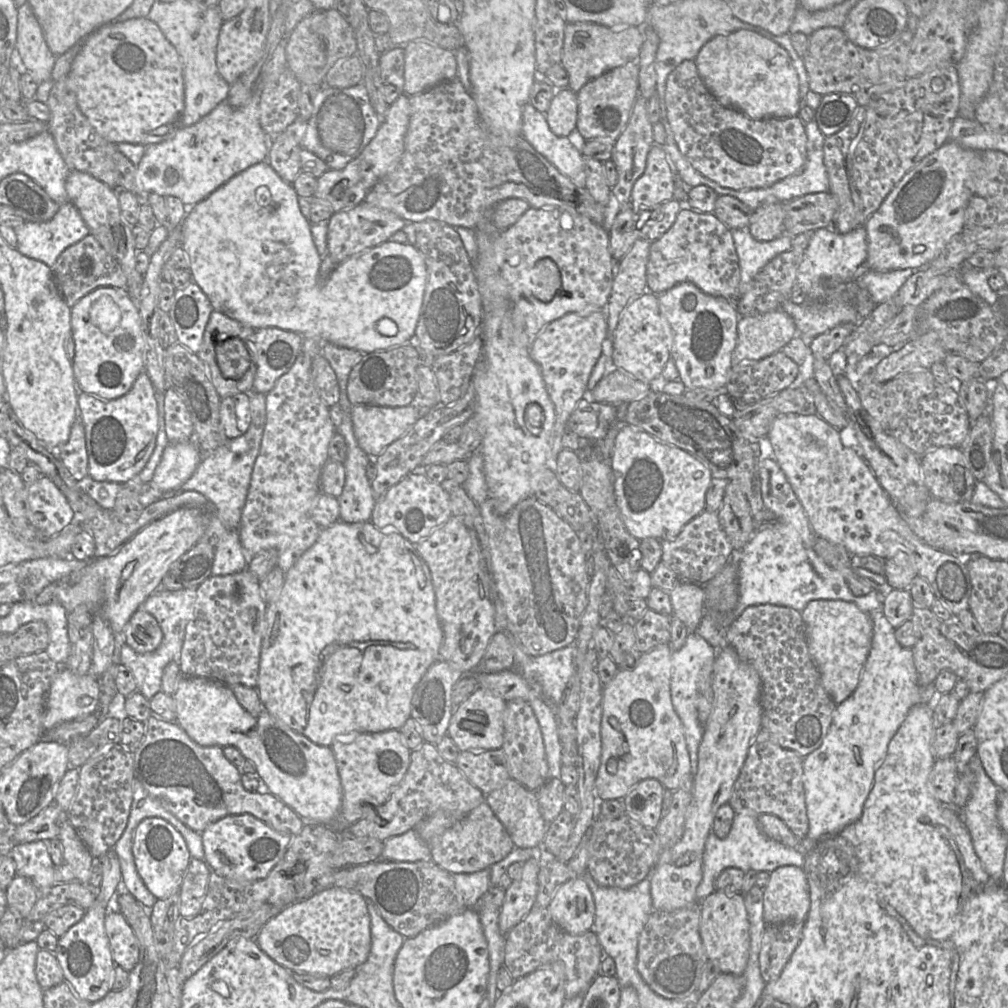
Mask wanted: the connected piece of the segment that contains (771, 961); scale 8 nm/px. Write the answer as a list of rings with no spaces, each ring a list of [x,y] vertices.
[[[804,921],[768,924],[761,941],[759,968],[765,983],[776,980],[801,941]]]

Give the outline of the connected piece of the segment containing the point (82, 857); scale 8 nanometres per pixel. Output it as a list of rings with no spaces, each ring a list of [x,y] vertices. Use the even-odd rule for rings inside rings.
[[[68,821],[62,824],[58,840],[63,846],[65,863],[70,865],[76,881],[88,885],[93,856]]]

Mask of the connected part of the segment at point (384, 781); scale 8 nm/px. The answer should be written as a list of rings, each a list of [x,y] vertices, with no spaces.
[[[386,730],[376,733],[352,733],[337,738],[330,746],[333,751],[340,782],[343,790],[342,806],[340,809],[337,828],[333,828],[338,834],[344,831],[350,824],[366,817],[375,807],[385,803],[395,787],[401,782],[410,764],[411,750],[404,744],[401,733],[398,730]]]

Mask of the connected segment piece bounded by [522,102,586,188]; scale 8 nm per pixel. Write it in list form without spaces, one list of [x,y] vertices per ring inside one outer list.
[[[527,102],[522,110],[522,136],[561,174],[576,186],[585,188],[584,156],[568,137],[556,136],[549,128],[545,114]]]

